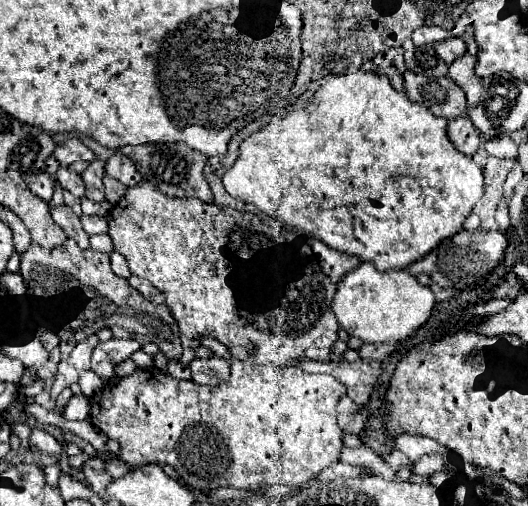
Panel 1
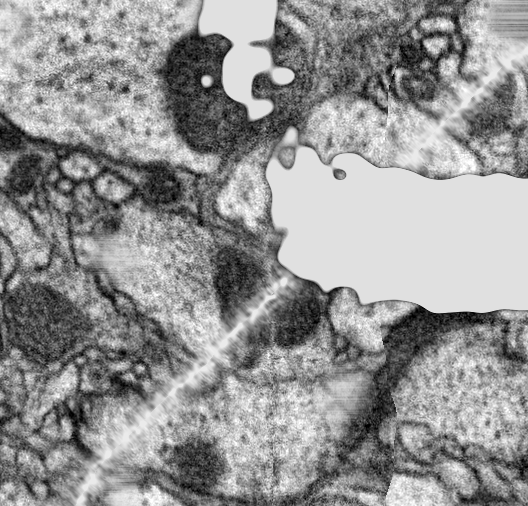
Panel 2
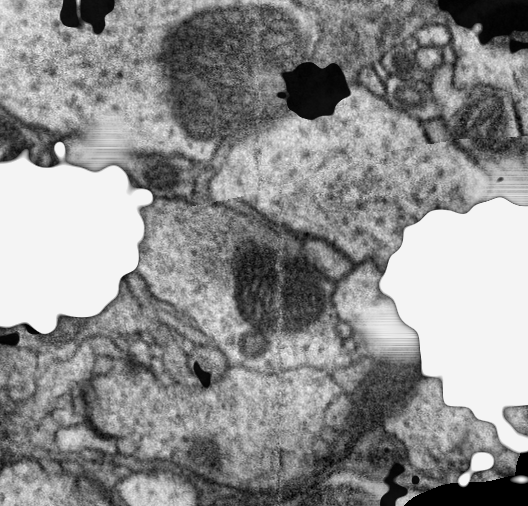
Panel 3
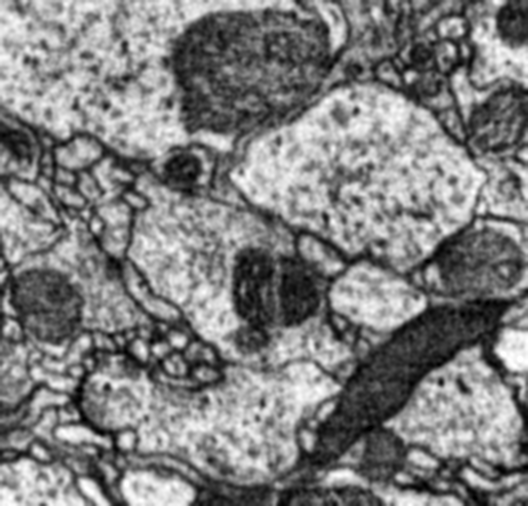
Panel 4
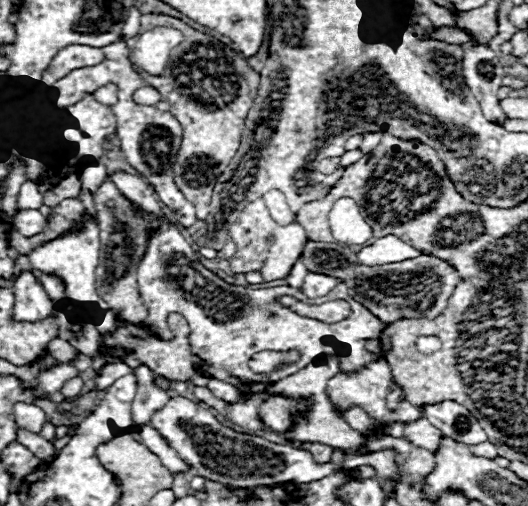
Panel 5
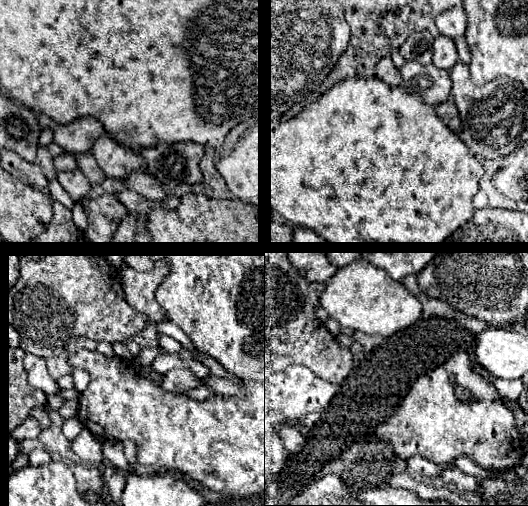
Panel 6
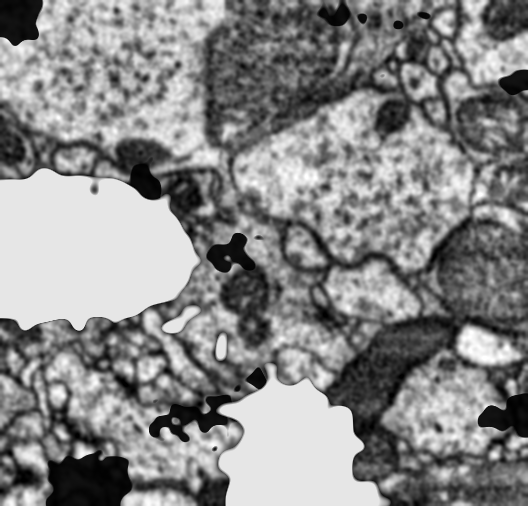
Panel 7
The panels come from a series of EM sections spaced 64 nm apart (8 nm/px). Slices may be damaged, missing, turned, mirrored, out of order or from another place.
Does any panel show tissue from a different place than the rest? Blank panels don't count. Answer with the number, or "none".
5

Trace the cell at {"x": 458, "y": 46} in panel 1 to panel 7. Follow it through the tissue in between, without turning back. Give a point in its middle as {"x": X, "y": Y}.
{"x": 437, "y": 60}

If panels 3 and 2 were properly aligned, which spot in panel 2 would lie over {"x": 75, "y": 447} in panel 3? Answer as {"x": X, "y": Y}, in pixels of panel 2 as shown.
{"x": 62, "y": 466}

